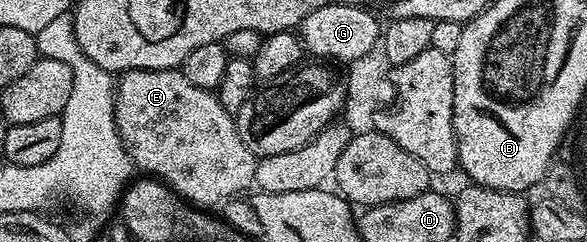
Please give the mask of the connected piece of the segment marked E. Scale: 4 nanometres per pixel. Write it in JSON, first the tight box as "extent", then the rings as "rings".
{"extent":[116,68,258,210],"rings":[[[167,68],[166,70],[134,70],[133,72],[125,72],[116,80],[116,129],[124,143],[124,149],[127,150],[129,158],[137,169],[140,168],[141,173],[147,174],[149,177],[155,178],[163,182],[171,188],[176,195],[184,197],[189,204],[199,206],[201,209],[208,210],[211,204],[217,206],[223,205],[225,202],[239,197],[244,191],[250,189],[256,183],[256,165],[258,157],[250,150],[250,146],[246,146],[246,142],[242,142],[242,138],[236,129],[236,121],[233,113],[228,112],[220,101],[219,95],[215,91],[196,86],[194,82],[190,82],[190,78],[186,78],[183,71]]]}

